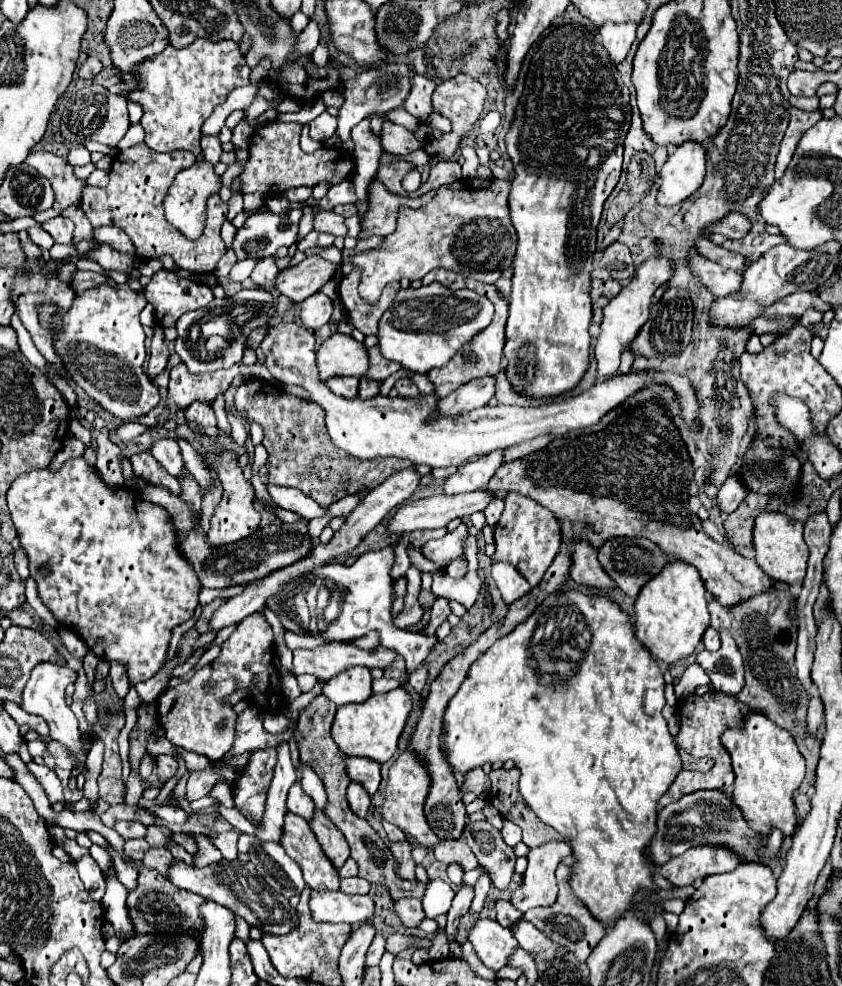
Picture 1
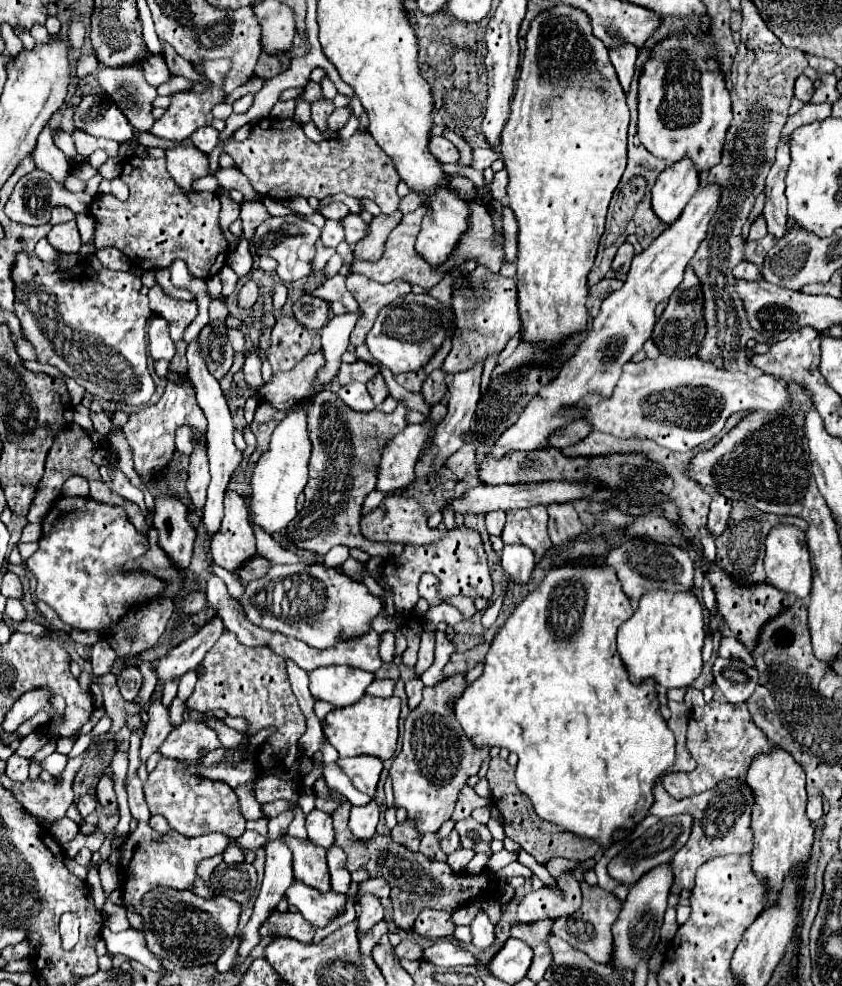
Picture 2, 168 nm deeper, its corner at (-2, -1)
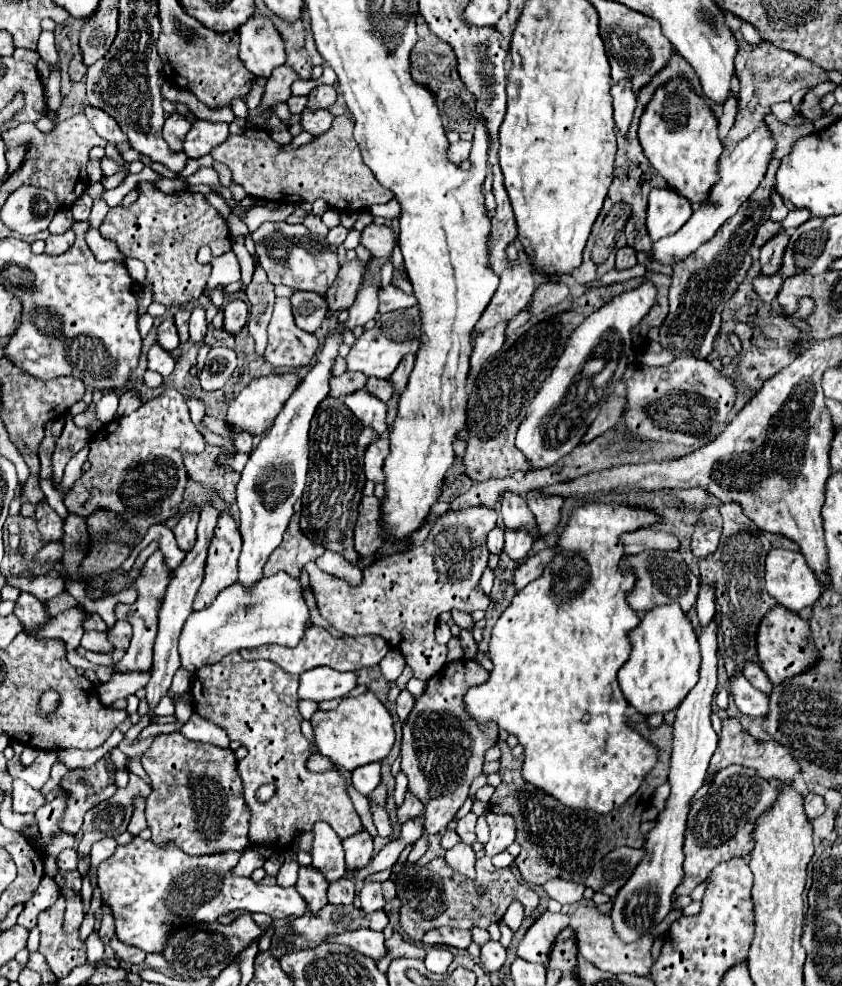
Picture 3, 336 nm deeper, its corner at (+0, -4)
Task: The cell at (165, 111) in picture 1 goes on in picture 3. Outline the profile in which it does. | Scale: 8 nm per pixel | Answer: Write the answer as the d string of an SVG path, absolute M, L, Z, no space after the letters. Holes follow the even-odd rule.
M173 112L173 114L165 120L163 140L169 144L171 150L177 150L177 152L179 152L179 150L183 150L183 138L185 138L187 130L191 130L191 122L189 122L185 116Z

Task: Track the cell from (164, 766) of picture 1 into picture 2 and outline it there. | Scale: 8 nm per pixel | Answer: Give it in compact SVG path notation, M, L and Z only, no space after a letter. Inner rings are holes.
M161 757L145 785L145 799L151 815L163 815L169 827L183 837L201 837L207 833L223 833L227 837L241 837L245 833L245 819L239 811L239 799L225 781L211 781L189 773L177 759Z

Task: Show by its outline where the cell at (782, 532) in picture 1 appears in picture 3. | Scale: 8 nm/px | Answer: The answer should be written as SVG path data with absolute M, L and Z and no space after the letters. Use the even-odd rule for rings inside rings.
M773 548L767 554L765 588L781 606L793 612L813 606L821 596L819 582L803 556L785 548Z

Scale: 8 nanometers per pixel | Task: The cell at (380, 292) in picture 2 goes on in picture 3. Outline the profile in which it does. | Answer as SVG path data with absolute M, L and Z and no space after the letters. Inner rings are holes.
M385 286L379 290L379 314L391 312L391 310L403 310L403 308L409 308L415 304L417 304L415 296L405 294L401 288Z

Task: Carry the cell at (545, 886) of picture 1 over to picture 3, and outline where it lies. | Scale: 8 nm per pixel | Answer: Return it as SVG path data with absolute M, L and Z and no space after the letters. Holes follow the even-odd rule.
M549 910L543 912L527 928L527 932L517 948L517 954L529 962L545 964L547 954L551 950L551 942L563 928L569 926L569 920L571 920L571 916L563 914L563 912L549 912Z

